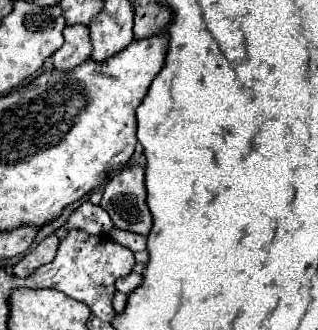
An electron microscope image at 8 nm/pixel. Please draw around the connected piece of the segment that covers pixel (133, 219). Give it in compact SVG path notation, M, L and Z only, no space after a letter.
M135 164L113 176L105 184L101 206L117 228L147 236L153 218L147 208L145 168Z

